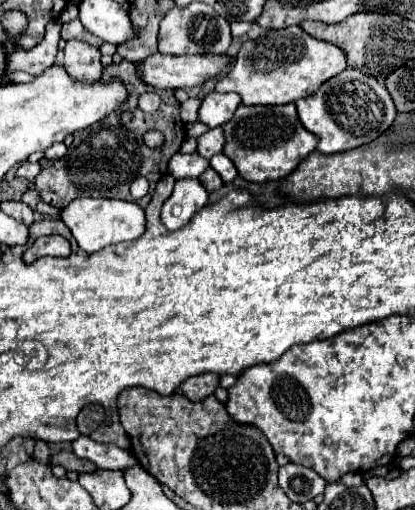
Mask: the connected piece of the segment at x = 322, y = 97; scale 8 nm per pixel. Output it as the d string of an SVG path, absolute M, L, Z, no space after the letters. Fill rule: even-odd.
M349 67L347 71L331 77L321 85L317 93L297 99L295 105L301 123L321 139L317 149L327 155L349 151L373 141L391 127L397 115L393 99L387 93L385 85L355 67Z

